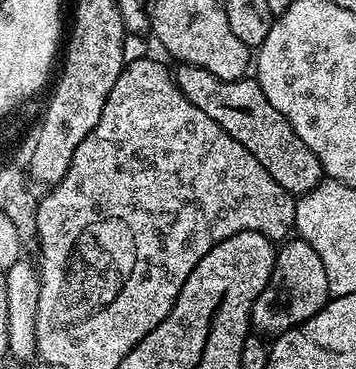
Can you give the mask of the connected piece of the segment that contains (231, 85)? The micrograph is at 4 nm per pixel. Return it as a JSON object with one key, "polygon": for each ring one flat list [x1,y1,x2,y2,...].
{"polygon":[[177,63,175,78,187,101,191,101,195,109,203,109,215,125,231,133,231,137,235,137,235,141,239,141,239,145,243,145,243,149,247,149,247,153,251,153,251,157,255,157,255,161,259,161,259,165,263,165,263,169,267,169,267,173,271,173,290,195,306,195,323,182,323,172,315,153,299,141,299,133,291,129,287,117,267,101,256,78,223,81,215,77,215,73,207,73,207,69,199,69,199,65,190,63]]}

